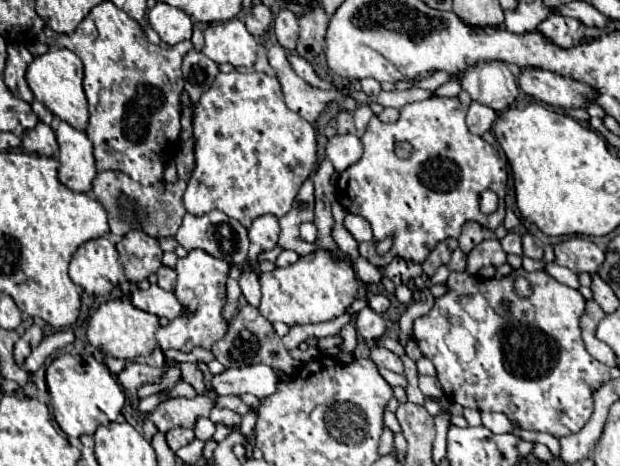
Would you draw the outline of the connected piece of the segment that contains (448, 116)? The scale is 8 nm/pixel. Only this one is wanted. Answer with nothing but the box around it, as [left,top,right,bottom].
[336,96,508,264]

